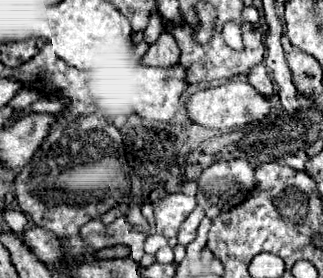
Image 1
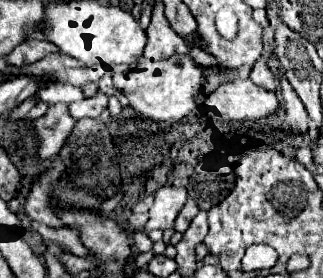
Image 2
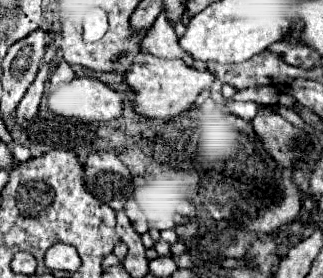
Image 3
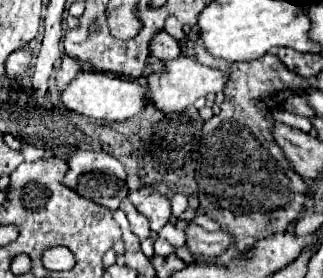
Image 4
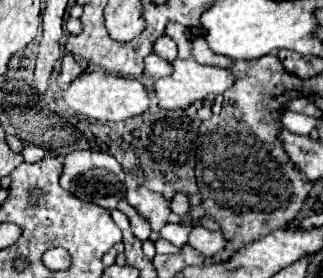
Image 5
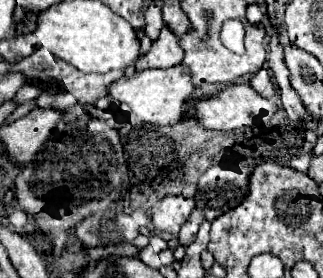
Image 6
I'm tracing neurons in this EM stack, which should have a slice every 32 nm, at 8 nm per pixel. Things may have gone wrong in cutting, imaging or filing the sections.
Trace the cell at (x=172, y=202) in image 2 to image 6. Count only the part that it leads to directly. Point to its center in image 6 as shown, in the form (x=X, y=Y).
(x=171, y=212)

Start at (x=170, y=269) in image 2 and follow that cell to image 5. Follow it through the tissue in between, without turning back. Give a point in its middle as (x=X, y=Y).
(x=168, y=266)

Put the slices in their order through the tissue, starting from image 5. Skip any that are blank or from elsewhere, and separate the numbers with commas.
5, 4, 1, 6, 3, 2

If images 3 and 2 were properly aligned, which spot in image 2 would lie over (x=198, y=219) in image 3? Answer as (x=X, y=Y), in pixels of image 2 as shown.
(x=124, y=219)

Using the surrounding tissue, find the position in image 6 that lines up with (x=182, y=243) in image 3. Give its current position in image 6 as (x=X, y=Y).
(x=136, y=233)

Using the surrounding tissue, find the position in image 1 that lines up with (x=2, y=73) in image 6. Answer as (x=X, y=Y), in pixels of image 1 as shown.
(x=2, y=75)

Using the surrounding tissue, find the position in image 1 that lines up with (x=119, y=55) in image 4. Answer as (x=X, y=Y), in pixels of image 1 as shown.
(x=207, y=63)

